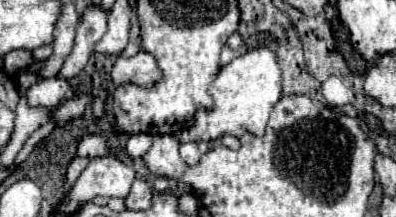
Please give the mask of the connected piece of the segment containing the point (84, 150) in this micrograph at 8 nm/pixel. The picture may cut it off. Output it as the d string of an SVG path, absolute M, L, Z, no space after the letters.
M86 135L80 143L78 143L78 157L104 157L108 153L107 141L100 135Z

